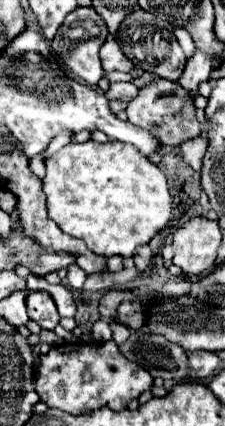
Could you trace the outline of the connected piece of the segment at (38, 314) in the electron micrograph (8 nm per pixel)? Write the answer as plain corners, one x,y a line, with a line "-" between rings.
28,291
26,307
28,307
30,319
36,321
42,329
54,329
58,325
60,315
56,311
56,305
54,305
50,293
46,293
46,291

